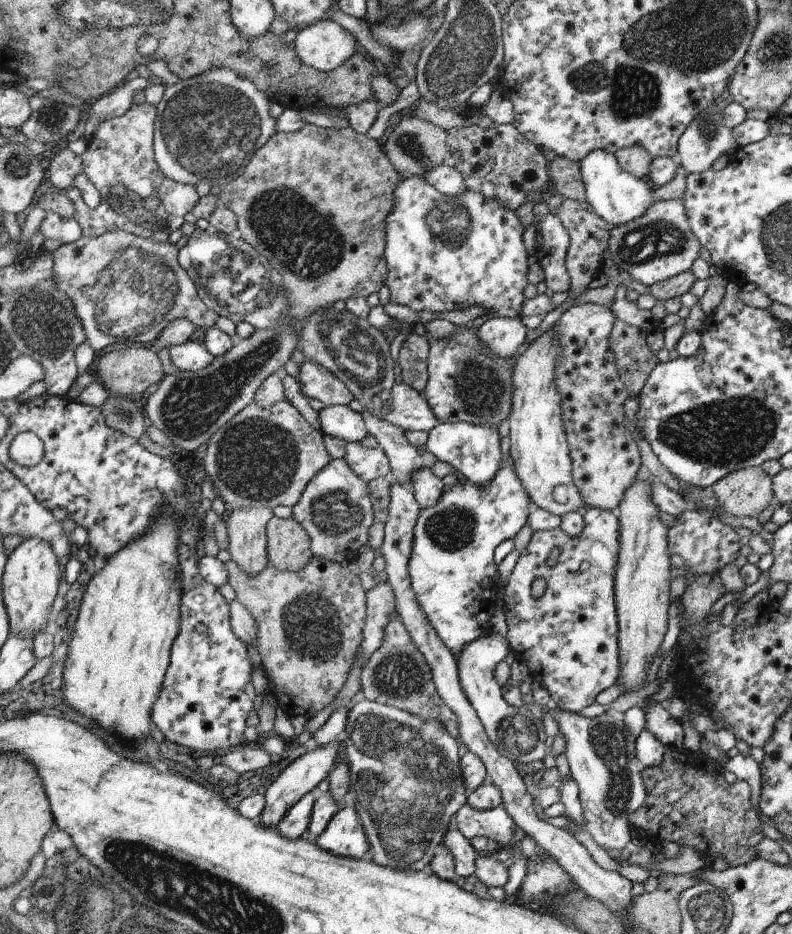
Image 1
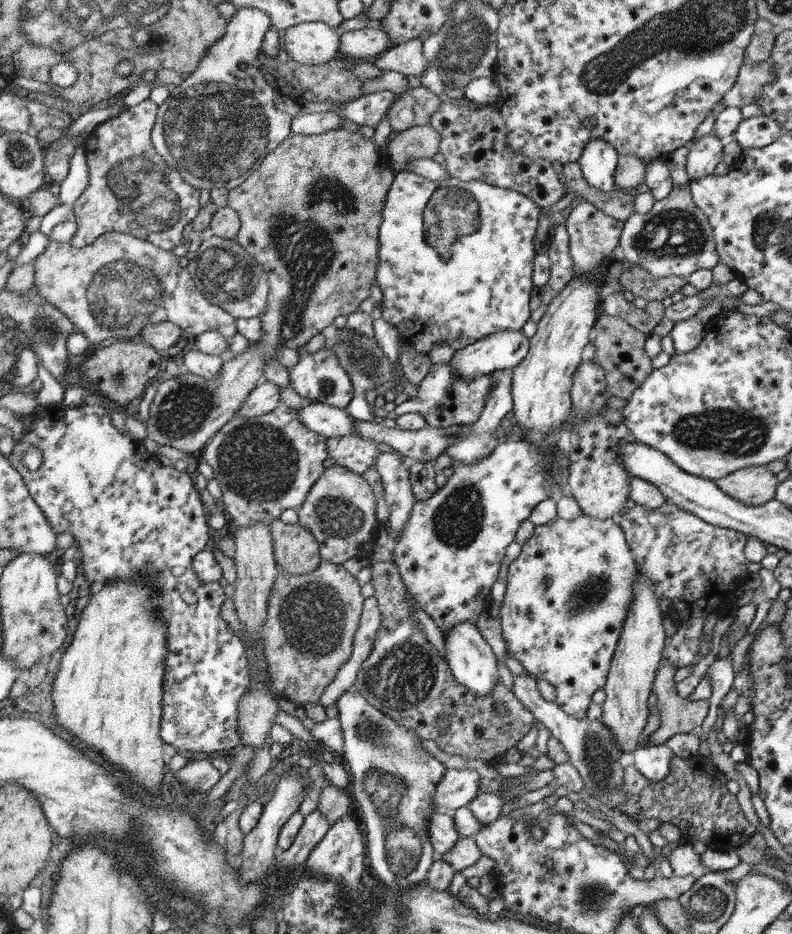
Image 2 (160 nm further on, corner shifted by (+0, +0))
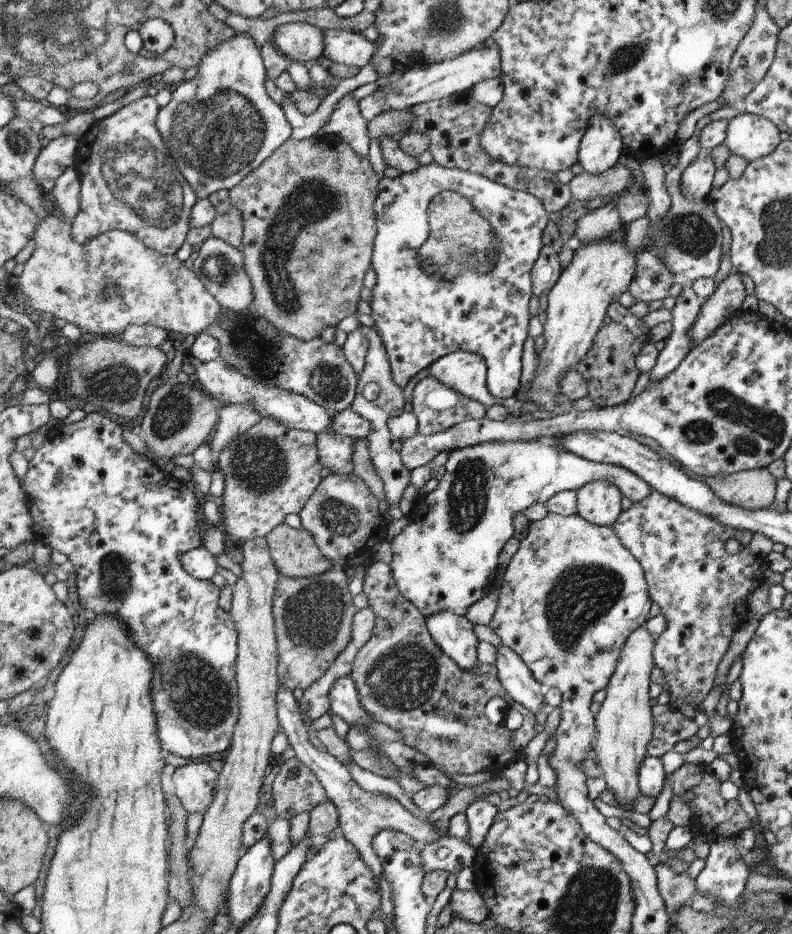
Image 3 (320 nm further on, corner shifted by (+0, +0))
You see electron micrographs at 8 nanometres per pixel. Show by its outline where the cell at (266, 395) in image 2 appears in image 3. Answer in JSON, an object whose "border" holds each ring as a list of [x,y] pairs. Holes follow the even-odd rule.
{"border":[[[224,405],[222,406],[222,414],[219,416],[219,422],[215,426],[215,434],[209,444],[214,456],[215,469],[214,473],[218,470],[216,468],[216,458],[237,436],[244,434],[249,428],[260,422],[262,417],[250,405]]]}

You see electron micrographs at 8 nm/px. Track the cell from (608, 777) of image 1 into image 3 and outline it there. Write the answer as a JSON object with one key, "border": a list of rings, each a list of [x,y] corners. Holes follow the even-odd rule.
{"border":[[[499,645],[496,648],[495,665],[499,681],[516,703],[525,706],[535,715],[545,702],[543,697],[545,687],[532,676],[531,669],[518,653],[506,645]]]}

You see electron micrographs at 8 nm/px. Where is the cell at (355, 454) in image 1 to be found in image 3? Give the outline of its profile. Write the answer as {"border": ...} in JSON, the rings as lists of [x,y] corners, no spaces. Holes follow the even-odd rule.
{"border":[[[338,433],[318,434],[318,457],[334,475],[349,475],[353,472],[353,440]]]}

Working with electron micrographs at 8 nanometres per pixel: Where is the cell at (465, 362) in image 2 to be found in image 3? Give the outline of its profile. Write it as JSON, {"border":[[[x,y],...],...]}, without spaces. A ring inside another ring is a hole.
{"border":[[[456,351],[444,355],[442,359],[438,359],[427,369],[430,377],[438,379],[442,384],[447,385],[448,388],[455,389],[456,392],[463,393],[464,396],[479,401],[487,410],[494,404],[504,406],[509,409],[510,413],[515,410],[535,412],[542,409],[539,404],[536,404],[532,400],[524,401],[519,396],[511,396],[510,398],[496,398],[496,396],[492,396],[487,387],[486,362],[479,354],[471,353],[470,351]]]}

